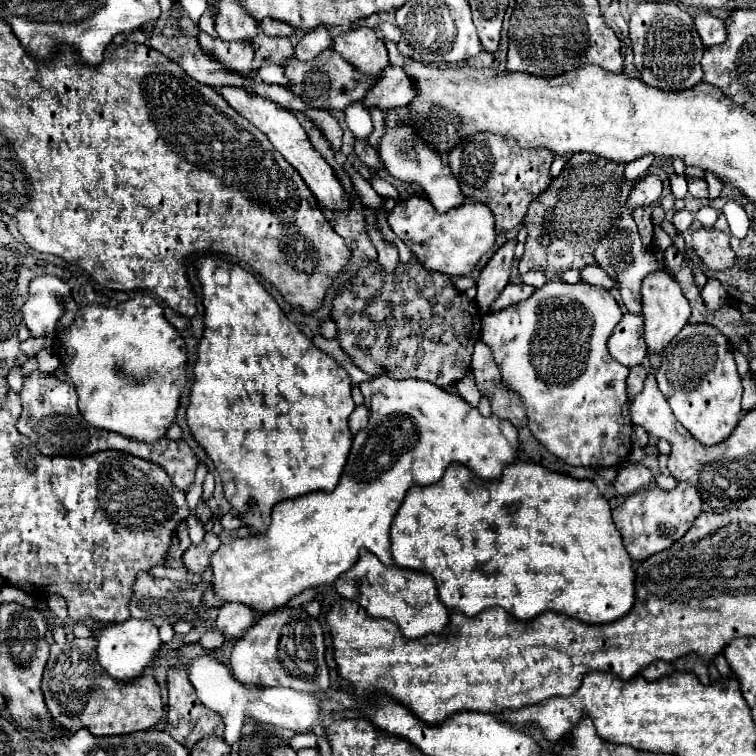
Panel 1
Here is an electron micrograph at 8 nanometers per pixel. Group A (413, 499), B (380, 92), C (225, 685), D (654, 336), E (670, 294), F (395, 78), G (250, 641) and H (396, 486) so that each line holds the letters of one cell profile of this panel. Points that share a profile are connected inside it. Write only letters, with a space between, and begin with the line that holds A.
A
B F
C
D E
G
H

